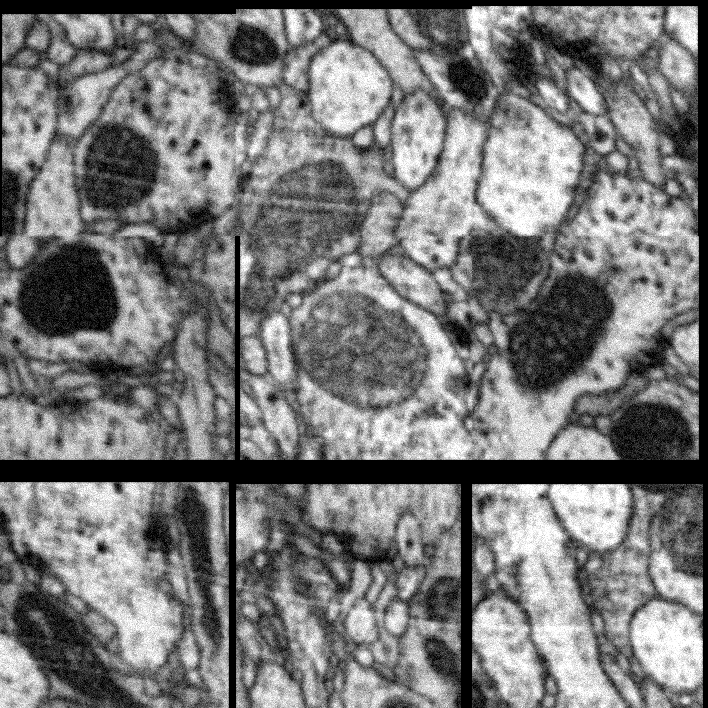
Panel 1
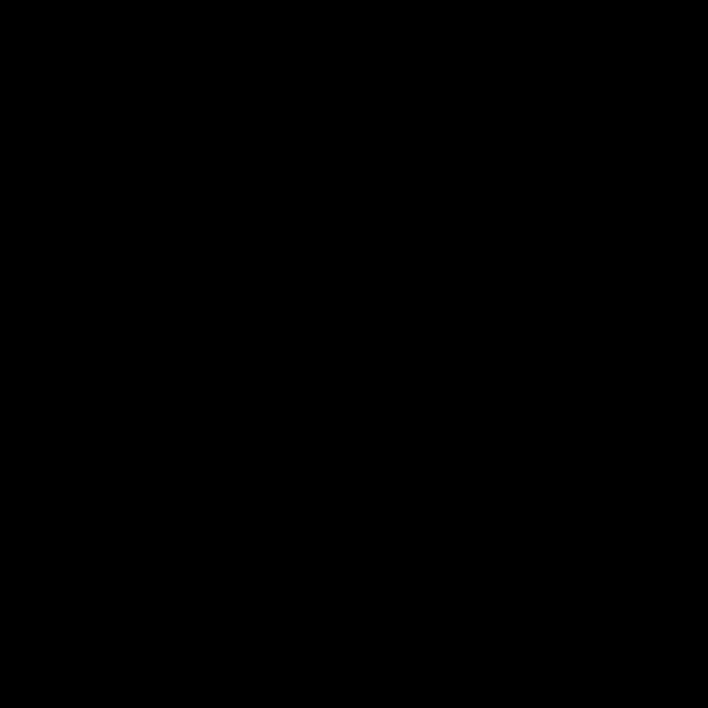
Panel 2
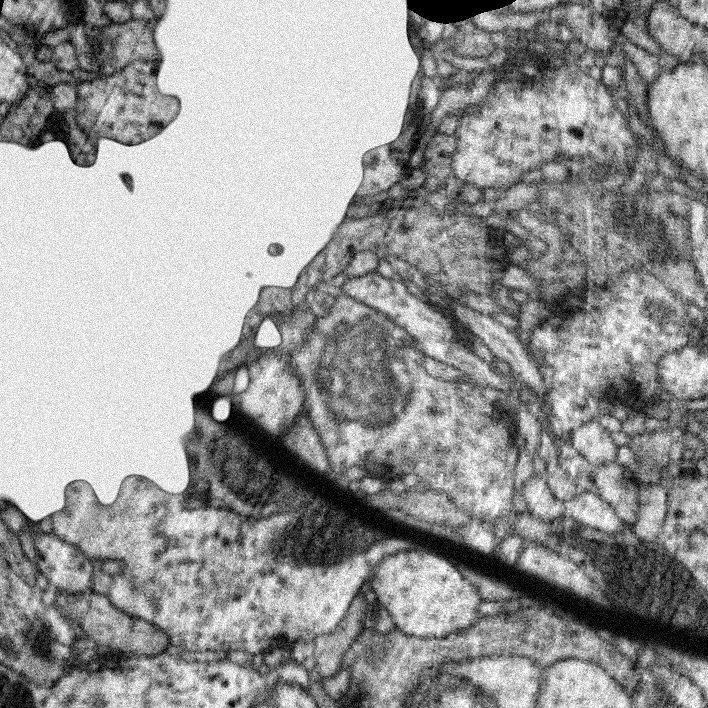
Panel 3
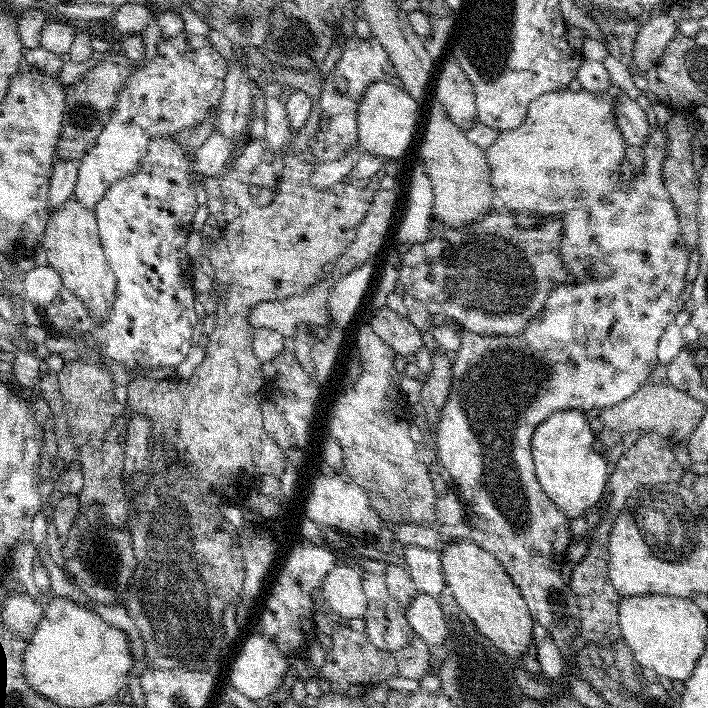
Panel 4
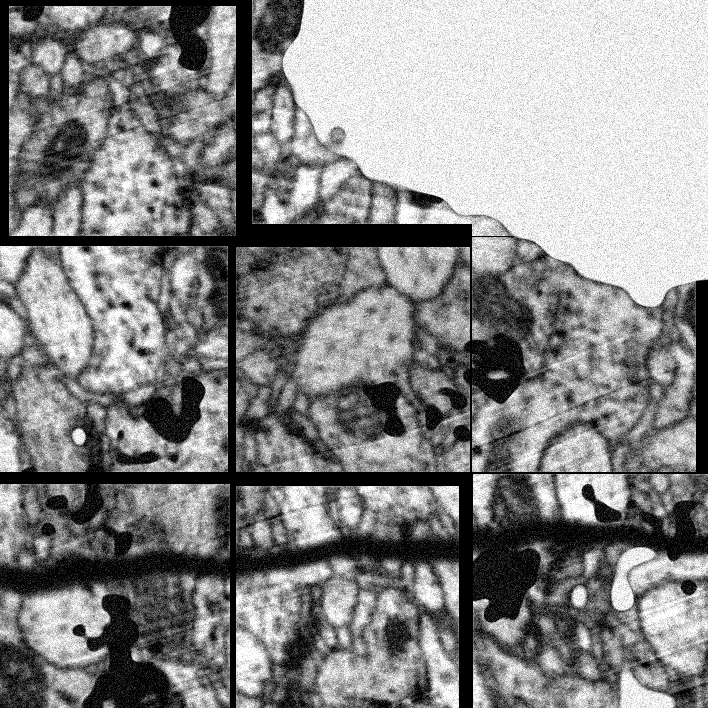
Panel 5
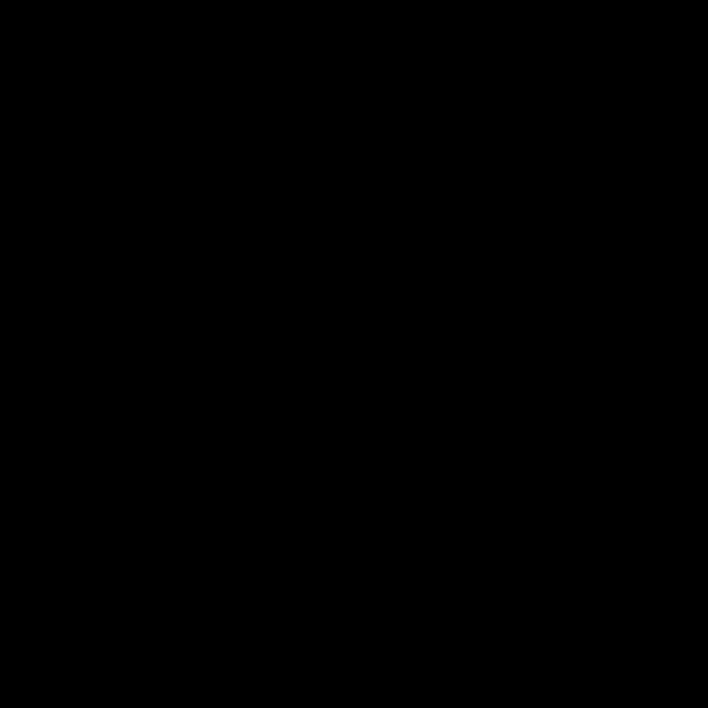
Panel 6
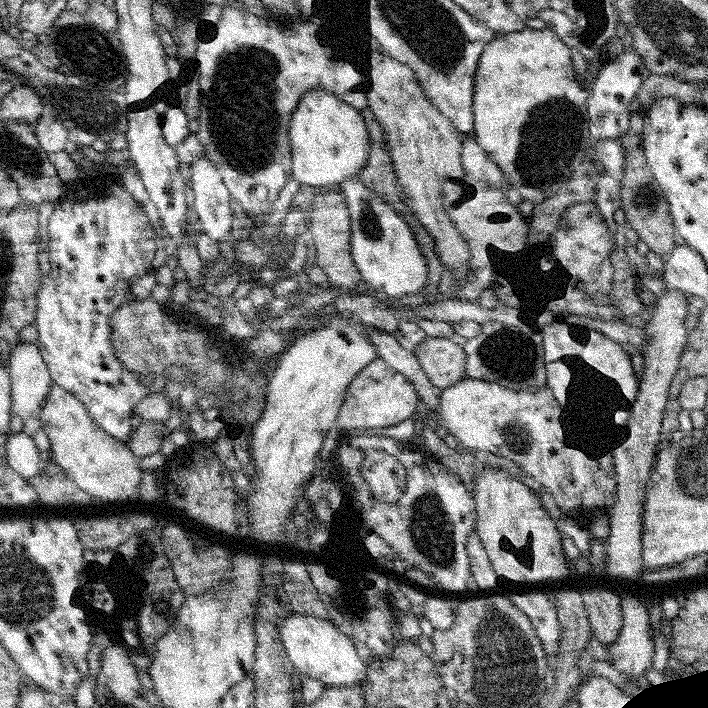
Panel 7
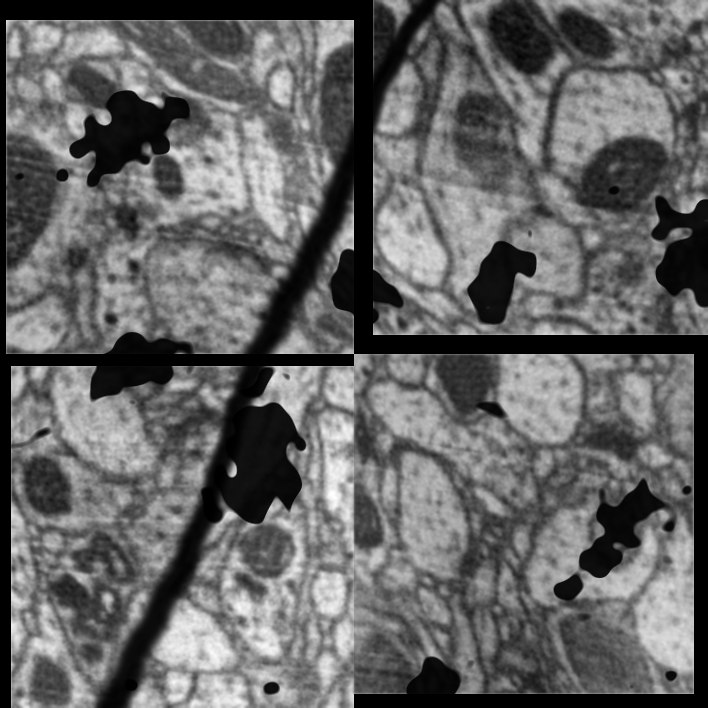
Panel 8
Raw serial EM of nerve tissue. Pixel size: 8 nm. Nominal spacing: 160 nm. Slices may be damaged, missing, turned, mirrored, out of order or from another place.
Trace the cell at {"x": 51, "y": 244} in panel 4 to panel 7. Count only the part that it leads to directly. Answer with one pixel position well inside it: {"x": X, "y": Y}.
{"x": 101, "y": 465}

